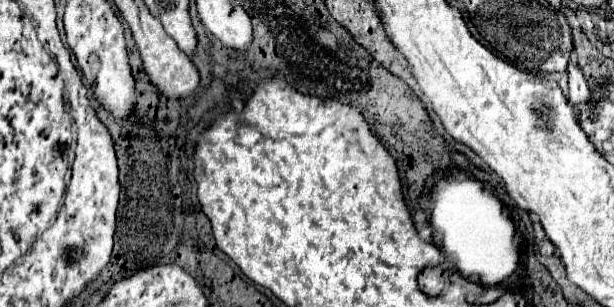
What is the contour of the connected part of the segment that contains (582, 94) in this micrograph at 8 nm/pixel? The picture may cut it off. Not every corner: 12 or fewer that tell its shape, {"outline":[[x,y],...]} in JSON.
{"outline":[[572,49],[568,63],[570,103],[578,109],[590,99],[586,77]]}

